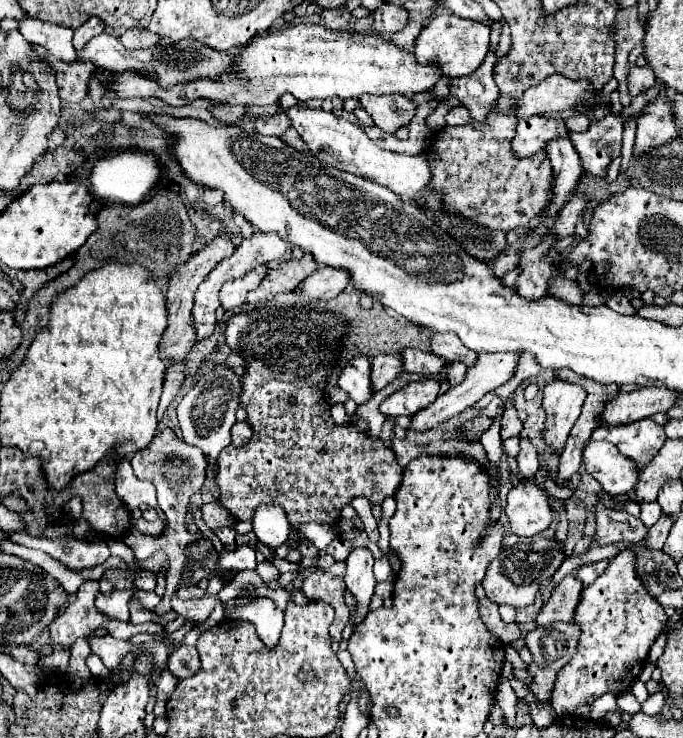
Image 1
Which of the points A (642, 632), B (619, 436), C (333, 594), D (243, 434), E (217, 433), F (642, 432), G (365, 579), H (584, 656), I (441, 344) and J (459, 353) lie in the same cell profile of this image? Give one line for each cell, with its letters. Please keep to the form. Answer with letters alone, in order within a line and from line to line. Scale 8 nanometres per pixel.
A H
B F
C
D
E
G
I J

